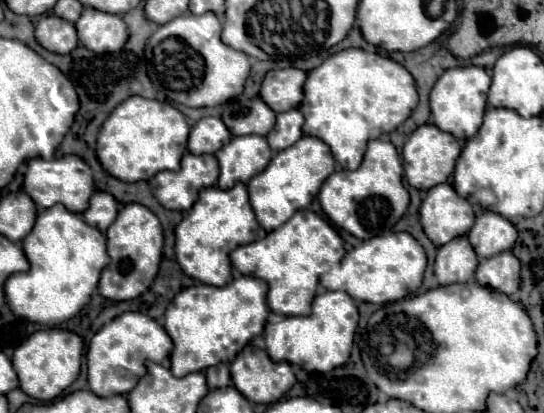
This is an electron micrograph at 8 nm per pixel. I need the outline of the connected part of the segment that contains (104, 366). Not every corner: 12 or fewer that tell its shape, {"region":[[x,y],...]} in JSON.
{"region":[[123,313],[89,343],[89,387],[125,395],[145,359],[173,351],[165,329]]}

